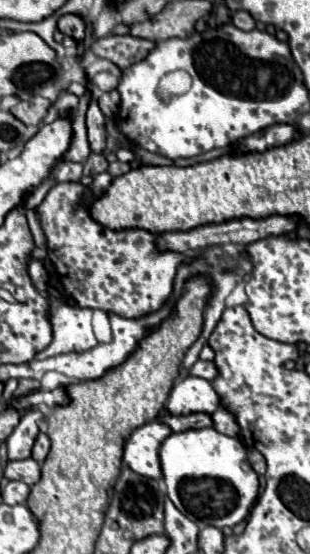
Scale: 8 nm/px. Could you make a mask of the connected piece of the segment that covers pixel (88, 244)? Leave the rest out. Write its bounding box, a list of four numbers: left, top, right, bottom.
[37,183,191,317]

